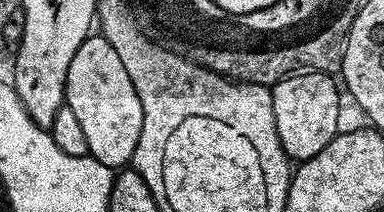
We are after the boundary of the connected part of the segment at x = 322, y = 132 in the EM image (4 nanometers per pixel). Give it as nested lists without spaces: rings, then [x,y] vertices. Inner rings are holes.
[[[302,71],[272,84],[275,129],[279,133],[281,148],[290,160],[304,161],[315,157],[319,149],[327,149],[330,141],[339,134],[342,126],[342,92],[339,90],[338,80],[333,80],[333,77],[323,71]]]

